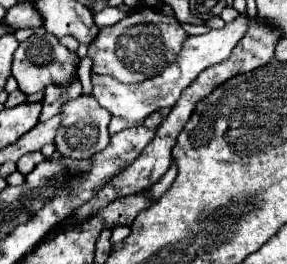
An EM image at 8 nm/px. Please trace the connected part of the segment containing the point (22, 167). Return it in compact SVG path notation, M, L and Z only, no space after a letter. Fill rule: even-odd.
M36 151L36 153L28 153L28 155L24 155L24 157L20 157L18 159L18 163L16 163L16 167L18 167L18 171L22 173L22 175L28 175L40 161L44 161L46 157L40 153L40 151Z

